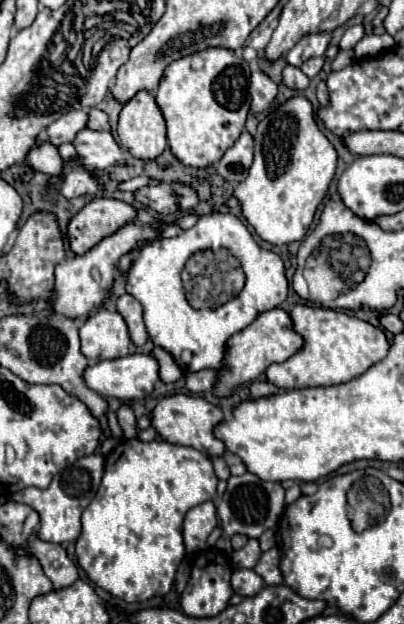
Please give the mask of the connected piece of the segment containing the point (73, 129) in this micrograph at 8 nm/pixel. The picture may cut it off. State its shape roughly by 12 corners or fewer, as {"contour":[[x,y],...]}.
{"contour":[[72,110],[48,126],[60,146],[88,126],[88,112]]}

